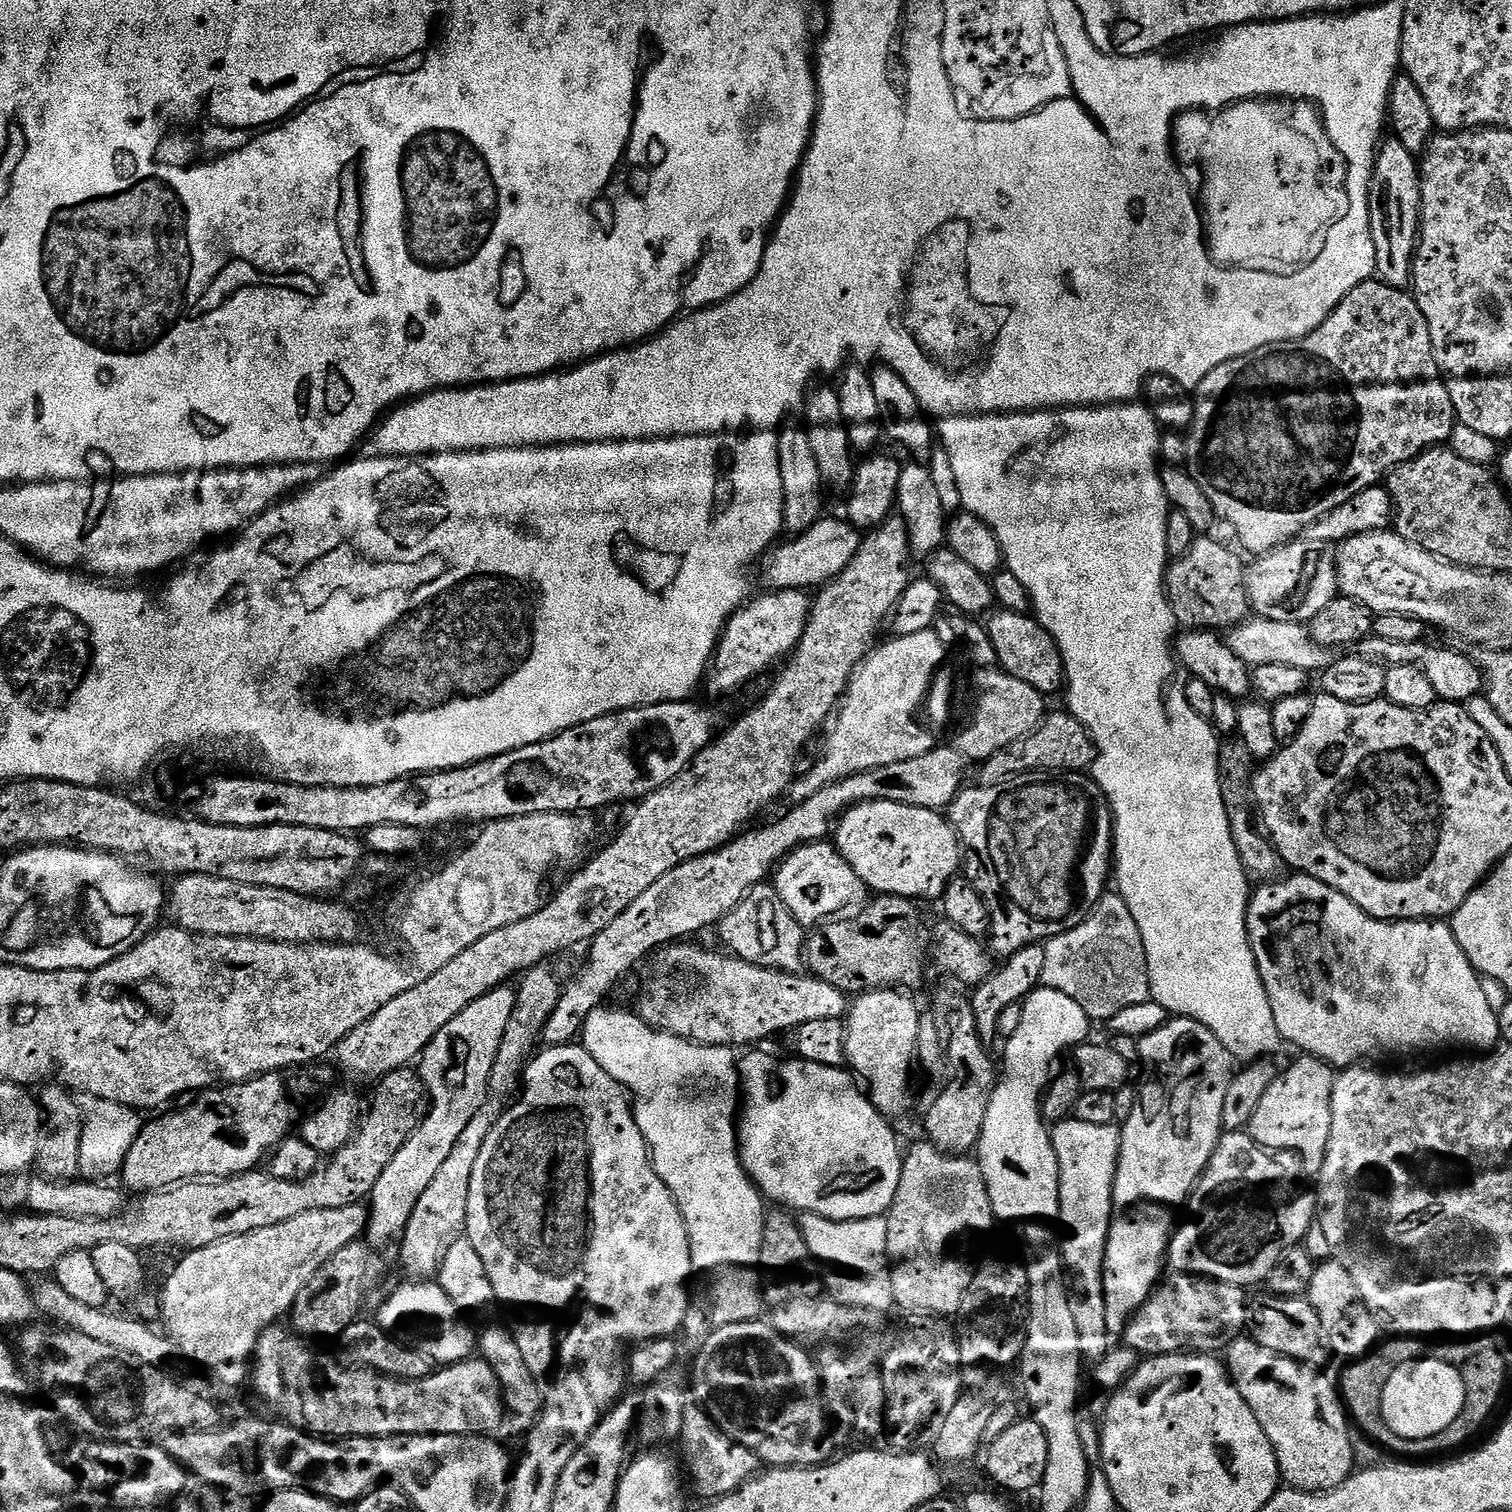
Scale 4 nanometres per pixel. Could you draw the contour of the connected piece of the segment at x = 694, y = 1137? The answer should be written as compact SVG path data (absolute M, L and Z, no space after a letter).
M608 1007L596 1008L586 1018L582 1047L606 1074L610 1074L610 1078L617 1080L634 1097L636 1125L648 1143L654 1170L658 1178L666 1182L682 1210L690 1238L692 1267L712 1275L711 1323L721 1328L759 1320L762 1316L762 1276L758 1269L764 1241L766 1201L740 1161L738 1109L742 1104L742 1089L737 1053L731 1047L692 1043L672 1036L652 1028L635 1011L619 1012Z

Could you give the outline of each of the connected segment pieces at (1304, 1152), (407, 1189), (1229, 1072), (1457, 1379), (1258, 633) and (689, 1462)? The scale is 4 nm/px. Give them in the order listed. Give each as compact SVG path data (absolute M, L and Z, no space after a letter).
M1300 1054L1297 1057L1285 1072L1283 1069L1277 1075L1270 1090L1262 1094L1262 1102L1258 1102L1258 1110L1254 1110L1254 1118L1248 1123L1247 1131L1262 1148L1285 1148L1288 1152L1297 1152L1305 1170L1318 1174L1330 1142L1332 1091L1337 1073L1333 1065L1319 1060L1317 1056Z
M512 986L495 988L482 994L482 998L470 1002L462 1014L438 1030L436 1037L420 1053L418 1075L424 1083L431 1107L424 1121L413 1130L398 1154L390 1158L390 1166L382 1170L382 1178L374 1182L374 1190L367 1205L366 1240L369 1245L381 1246L403 1237L404 1228L410 1222L410 1214L414 1214L414 1206L418 1206L418 1198L422 1198L426 1186L434 1182L434 1174L438 1174L450 1150L454 1150L458 1138L462 1138L462 1130L470 1126L470 1118L478 1114L487 1099L490 1070L494 1070L494 1058L498 1058L502 1034L506 1034L506 1026L516 1009L517 989L508 987Z
M1169 1019L1158 1030L1139 1037L1138 1044L1140 1056L1152 1077L1140 1092L1140 1104L1133 1106L1128 1121L1120 1128L1120 1157L1116 1163L1112 1202L1117 1209L1140 1204L1143 1200L1152 1204L1183 1205L1192 1195L1220 1141L1224 1126L1222 1106L1226 1106L1226 1094L1234 1079L1234 1064L1222 1042L1197 1020Z
M1423 1358L1396 1368L1382 1390L1380 1413L1386 1426L1401 1441L1428 1440L1440 1436L1455 1425L1468 1402L1468 1386L1464 1373L1444 1360Z
M1259 616L1247 619L1232 628L1227 635L1226 643L1234 654L1239 656L1250 668L1262 665L1280 665L1309 672L1315 672L1315 670L1322 672L1334 660L1334 656L1331 656L1333 653L1327 647L1317 644L1305 625L1271 621Z
M699 1406L685 1408L684 1425L678 1447L684 1451L684 1464L688 1467L688 1476L692 1479L693 1486L708 1502L738 1490L762 1468L762 1461L755 1452L731 1440L719 1426L712 1423L708 1413Z

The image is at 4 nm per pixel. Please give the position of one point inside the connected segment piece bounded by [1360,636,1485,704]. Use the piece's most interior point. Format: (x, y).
(1455, 677)

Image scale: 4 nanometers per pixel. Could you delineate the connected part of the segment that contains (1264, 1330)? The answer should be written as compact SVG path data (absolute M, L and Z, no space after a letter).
M1263 1294L1250 1304L1250 1336L1266 1350L1278 1356L1287 1356L1299 1364L1324 1366L1328 1356L1333 1355L1328 1344L1326 1330L1322 1330L1322 1322L1318 1314L1314 1314L1314 1306L1306 1298L1299 1296L1274 1296Z

